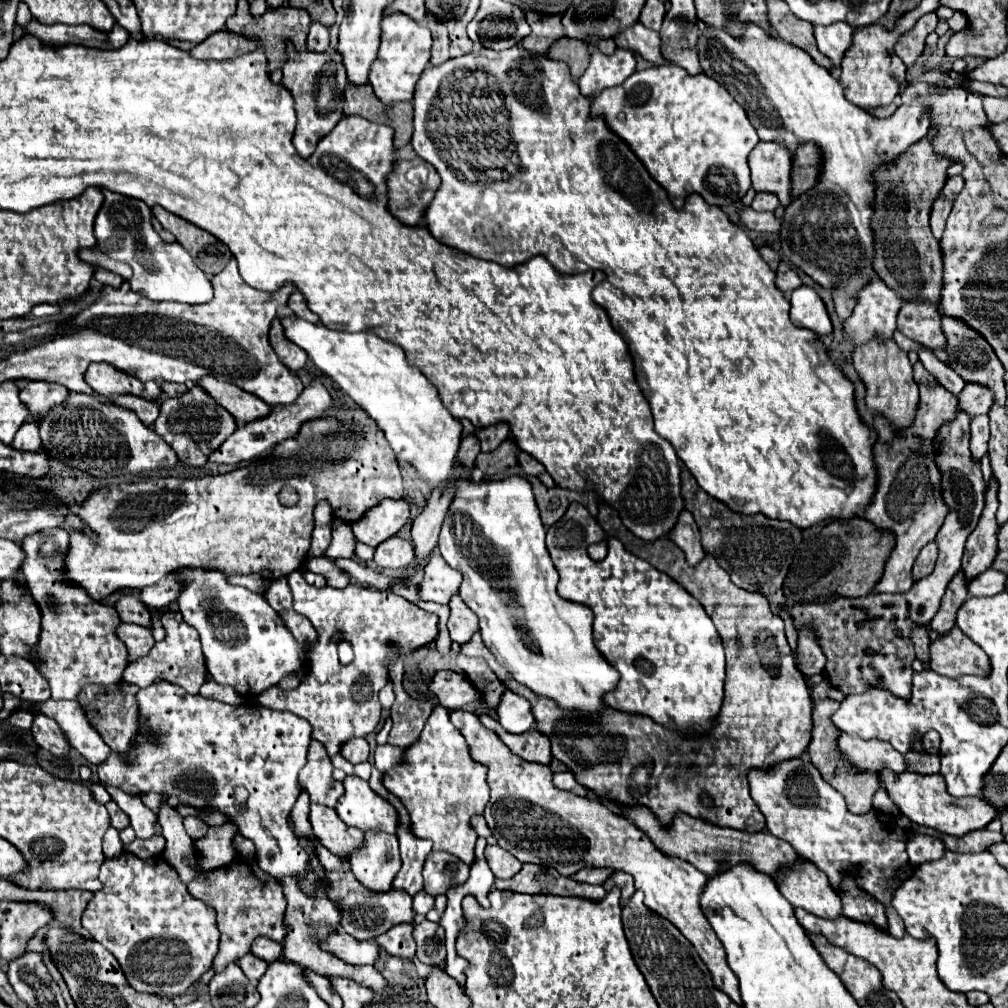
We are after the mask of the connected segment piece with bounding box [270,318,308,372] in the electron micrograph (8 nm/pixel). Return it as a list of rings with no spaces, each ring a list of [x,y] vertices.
[[[280,318],[272,320],[272,326],[270,326],[270,344],[272,344],[274,352],[278,354],[280,362],[284,362],[288,366],[288,370],[298,372],[298,370],[304,368],[308,356],[304,354],[302,348],[298,348],[296,344],[292,344],[292,342],[288,342],[284,338],[284,330],[280,326]]]

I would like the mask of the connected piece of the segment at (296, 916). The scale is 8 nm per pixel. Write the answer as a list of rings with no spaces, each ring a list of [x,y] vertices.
[[[282,878],[280,880],[284,886],[284,894],[288,898],[288,910],[286,910],[286,924],[288,924],[288,936],[284,940],[284,958],[290,962],[296,962],[300,966],[306,966],[310,970],[314,970],[316,974],[322,976],[344,976],[344,978],[352,978],[368,988],[372,988],[374,992],[384,992],[388,988],[388,982],[384,980],[384,976],[376,970],[376,968],[364,968],[364,966],[352,966],[352,964],[344,964],[340,958],[336,958],[334,954],[324,952],[318,942],[324,940],[324,936],[332,934],[336,930],[336,926],[340,924],[340,910],[338,906],[326,896],[324,888],[318,884],[316,890],[316,898],[308,898],[300,886],[298,880],[294,878]]]

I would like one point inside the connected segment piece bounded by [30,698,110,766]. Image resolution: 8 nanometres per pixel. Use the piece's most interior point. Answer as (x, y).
(67, 713)

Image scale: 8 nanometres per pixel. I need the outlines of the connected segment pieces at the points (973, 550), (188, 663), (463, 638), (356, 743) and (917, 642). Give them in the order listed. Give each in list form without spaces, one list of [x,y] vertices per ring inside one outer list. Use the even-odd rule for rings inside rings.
[[[992,478],[990,490],[986,494],[986,508],[982,512],[982,518],[980,518],[976,530],[966,540],[966,552],[964,552],[964,560],[962,560],[962,572],[964,572],[966,580],[976,578],[976,574],[988,570],[996,556],[996,532],[998,532],[998,526],[994,524],[996,522],[994,514],[998,508],[996,486],[998,486],[998,482]]]
[[[164,612],[160,616],[160,622],[166,630],[166,638],[154,644],[154,648],[144,658],[128,664],[128,668],[124,670],[124,682],[136,684],[138,688],[146,688],[156,680],[166,680],[170,684],[182,686],[190,694],[198,694],[200,686],[208,680],[208,672],[204,668],[204,654],[196,630],[184,622],[180,612]]]
[[[454,596],[450,602],[450,618],[448,618],[448,630],[450,638],[458,644],[466,644],[474,632],[478,632],[478,616],[460,600],[460,596]]]
[[[364,738],[360,740],[348,740],[348,744],[344,744],[344,748],[340,748],[340,754],[350,762],[350,764],[360,764],[368,760],[368,742]]]
[[[914,628],[912,630],[912,642],[914,642],[914,648],[916,648],[916,658],[918,660],[922,660],[924,664],[928,664],[928,660],[930,660],[930,652],[928,652],[928,648],[930,648],[930,638],[928,638],[928,632],[926,632],[926,628]]]

